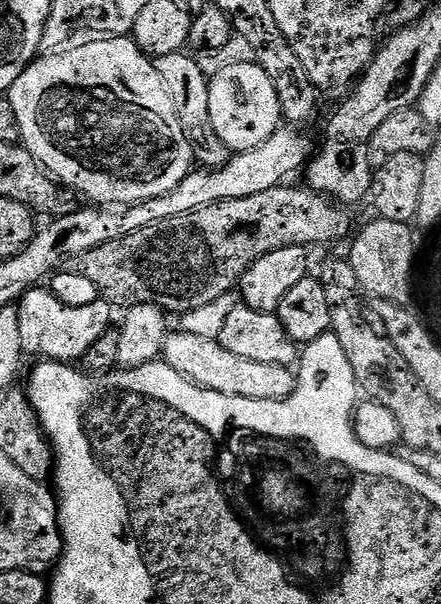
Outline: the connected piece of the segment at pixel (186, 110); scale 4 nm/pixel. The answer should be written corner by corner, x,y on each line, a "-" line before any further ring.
185,51
176,54
164,54
154,60
154,68
164,78
168,94
172,97
172,106
176,106
176,118
184,126
184,134
194,147
194,159
203,169
222,168
230,161
231,149
216,134
212,126
212,114
208,114
208,94
210,93
210,76
201,63
193,60
193,55
186,56

